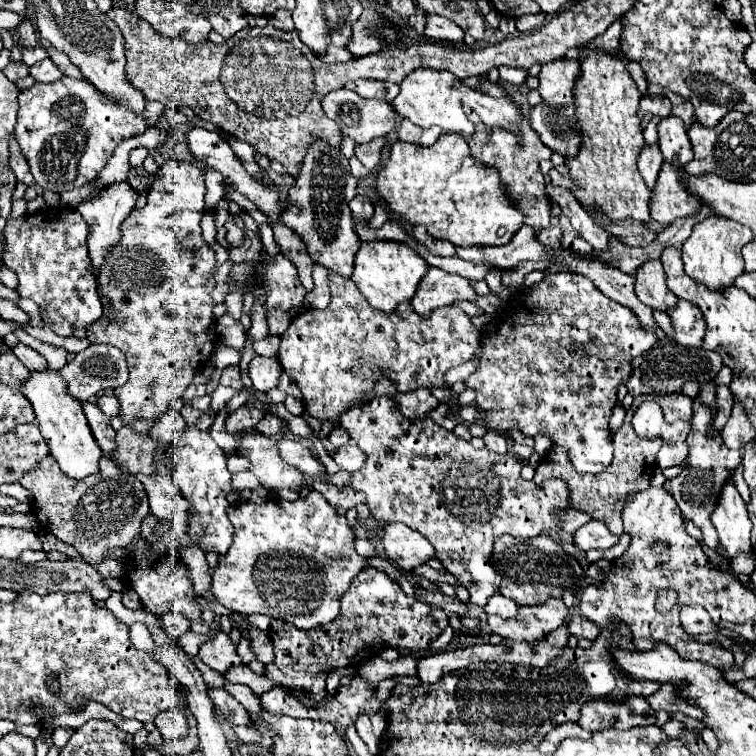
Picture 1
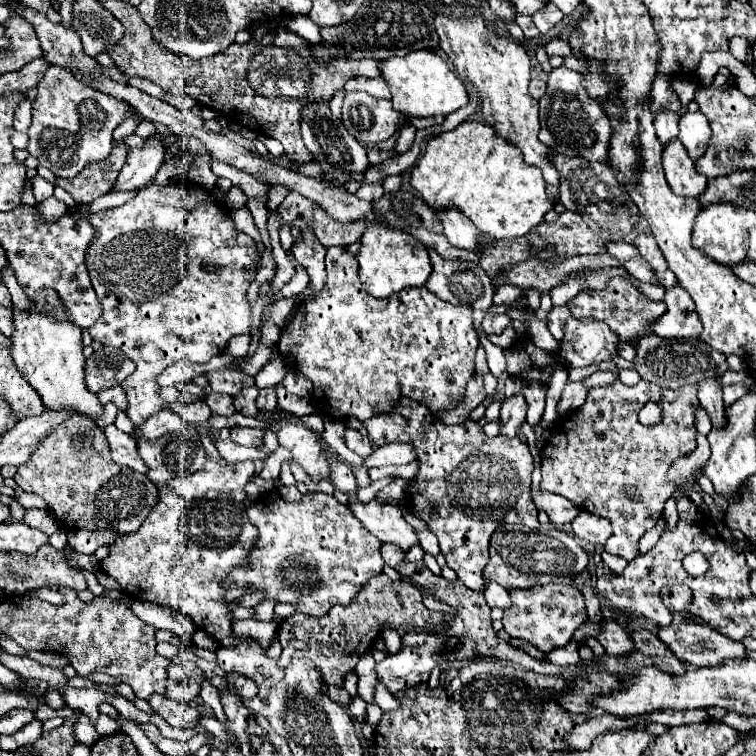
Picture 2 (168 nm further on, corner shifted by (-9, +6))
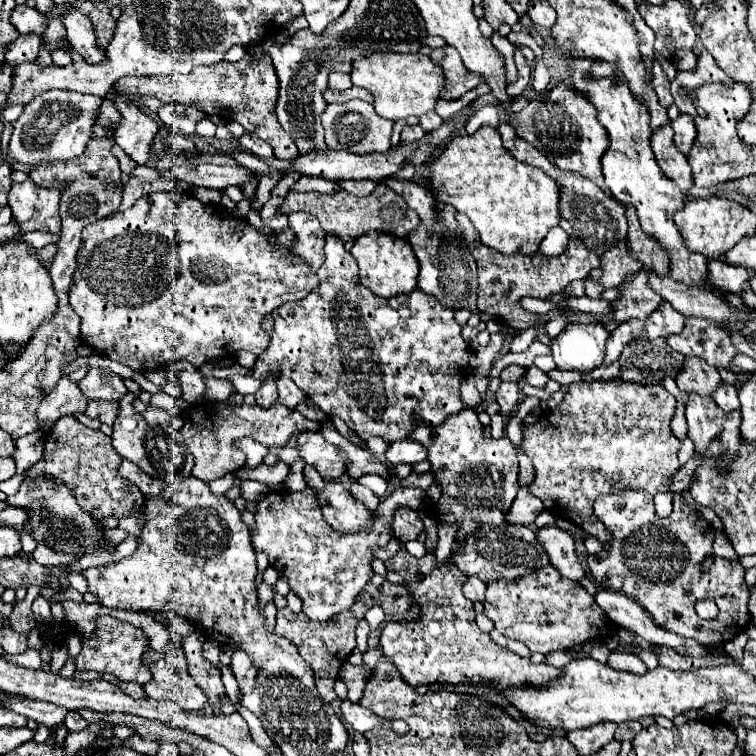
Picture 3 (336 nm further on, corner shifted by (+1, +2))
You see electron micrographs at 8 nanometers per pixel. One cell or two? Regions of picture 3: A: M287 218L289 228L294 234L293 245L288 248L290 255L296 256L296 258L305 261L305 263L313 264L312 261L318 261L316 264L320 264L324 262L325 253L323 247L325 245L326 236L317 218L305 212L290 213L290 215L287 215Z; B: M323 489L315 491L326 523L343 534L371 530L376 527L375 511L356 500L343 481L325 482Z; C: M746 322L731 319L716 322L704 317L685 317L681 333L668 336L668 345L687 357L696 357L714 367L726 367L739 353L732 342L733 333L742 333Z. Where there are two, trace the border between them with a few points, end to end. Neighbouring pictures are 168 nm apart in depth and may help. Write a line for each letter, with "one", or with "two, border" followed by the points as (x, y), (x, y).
A: one
B: one
C: one

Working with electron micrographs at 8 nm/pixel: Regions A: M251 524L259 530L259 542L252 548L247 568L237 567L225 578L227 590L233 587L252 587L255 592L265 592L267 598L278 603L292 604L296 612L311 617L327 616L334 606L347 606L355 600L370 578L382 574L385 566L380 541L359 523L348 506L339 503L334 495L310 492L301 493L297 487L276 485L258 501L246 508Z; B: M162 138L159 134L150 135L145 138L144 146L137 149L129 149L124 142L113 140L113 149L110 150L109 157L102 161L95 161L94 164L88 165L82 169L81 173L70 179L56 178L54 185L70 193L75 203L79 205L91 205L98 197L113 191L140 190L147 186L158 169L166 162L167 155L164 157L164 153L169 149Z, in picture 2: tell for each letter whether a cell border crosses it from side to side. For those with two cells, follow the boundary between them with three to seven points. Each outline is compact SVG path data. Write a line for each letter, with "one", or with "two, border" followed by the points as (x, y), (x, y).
A: one
B: two, border (129, 149), (123, 165), (117, 174), (113, 190)

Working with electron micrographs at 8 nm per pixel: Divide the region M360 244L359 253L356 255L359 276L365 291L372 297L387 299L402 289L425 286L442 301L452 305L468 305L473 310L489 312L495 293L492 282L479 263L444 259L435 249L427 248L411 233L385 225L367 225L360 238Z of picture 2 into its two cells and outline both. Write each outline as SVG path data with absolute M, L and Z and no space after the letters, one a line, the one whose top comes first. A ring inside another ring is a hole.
M367 225L362 238L360 250L356 255L359 264L359 276L365 291L372 297L387 299L406 288L425 286L432 273L432 264L427 246L411 233L389 226Z
M427 248L427 250L432 264L432 273L425 283L426 289L434 293L437 298L452 305L468 305L473 310L481 309L489 312L495 293L492 282L479 263L471 263L461 259L447 260L441 257L441 254L438 254L435 249Z

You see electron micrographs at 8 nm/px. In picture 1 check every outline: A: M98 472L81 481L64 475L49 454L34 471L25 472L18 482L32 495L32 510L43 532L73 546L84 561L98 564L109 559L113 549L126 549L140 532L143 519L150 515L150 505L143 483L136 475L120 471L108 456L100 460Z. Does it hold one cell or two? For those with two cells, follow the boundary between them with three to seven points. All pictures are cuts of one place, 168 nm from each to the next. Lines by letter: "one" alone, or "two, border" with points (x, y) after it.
A: one

